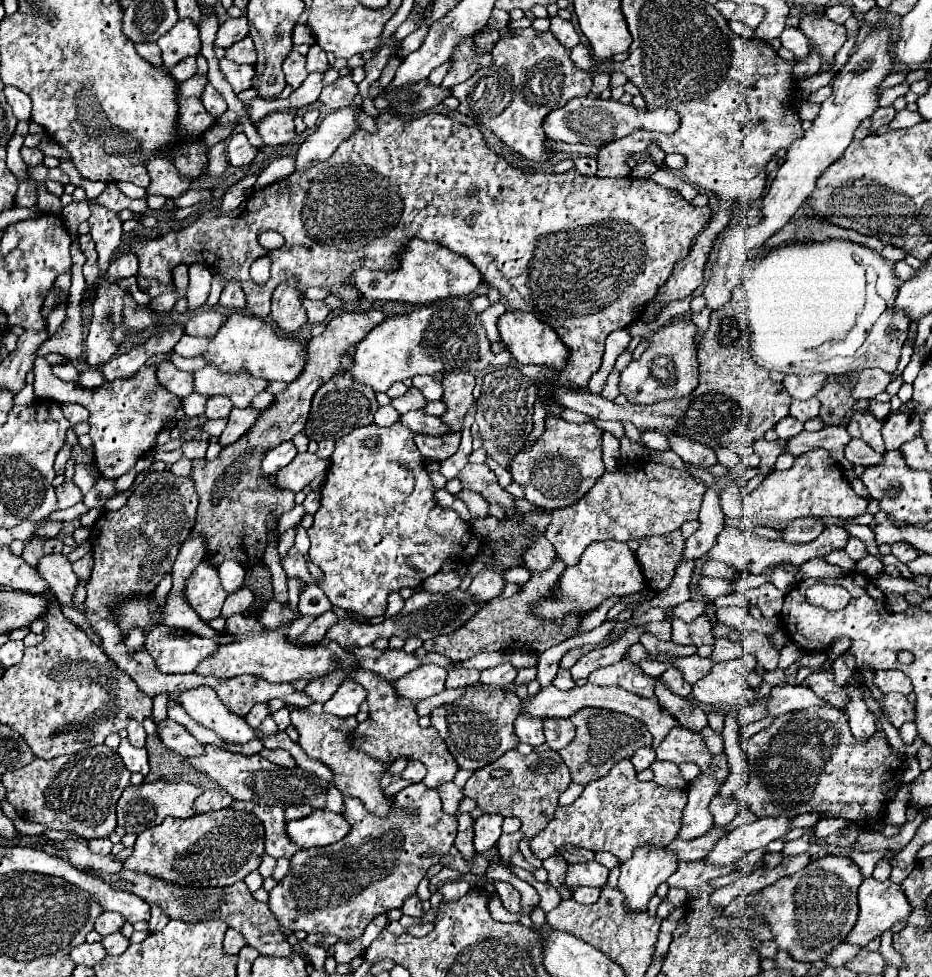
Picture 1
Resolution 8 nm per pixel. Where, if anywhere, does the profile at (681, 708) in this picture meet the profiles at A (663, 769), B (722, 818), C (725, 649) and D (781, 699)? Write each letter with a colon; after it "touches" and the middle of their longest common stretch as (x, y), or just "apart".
A: apart
B: apart
C: apart
D: apart

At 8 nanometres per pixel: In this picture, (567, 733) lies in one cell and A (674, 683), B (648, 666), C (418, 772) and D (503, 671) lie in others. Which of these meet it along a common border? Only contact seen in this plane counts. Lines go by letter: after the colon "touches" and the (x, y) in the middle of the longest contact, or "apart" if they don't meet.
A: apart
B: apart
C: apart
D: apart

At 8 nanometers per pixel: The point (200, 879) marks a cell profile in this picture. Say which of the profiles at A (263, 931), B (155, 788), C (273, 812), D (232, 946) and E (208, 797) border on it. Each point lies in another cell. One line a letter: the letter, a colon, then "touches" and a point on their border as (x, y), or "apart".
A: touches (177, 884)
B: touches (164, 820)
C: touches (258, 822)
D: apart
E: touches (211, 810)

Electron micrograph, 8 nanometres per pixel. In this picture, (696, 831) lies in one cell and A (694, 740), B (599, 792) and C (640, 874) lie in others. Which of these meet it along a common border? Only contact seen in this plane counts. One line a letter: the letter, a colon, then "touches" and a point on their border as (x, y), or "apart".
A: touches (712, 766)
B: touches (681, 812)
C: apart

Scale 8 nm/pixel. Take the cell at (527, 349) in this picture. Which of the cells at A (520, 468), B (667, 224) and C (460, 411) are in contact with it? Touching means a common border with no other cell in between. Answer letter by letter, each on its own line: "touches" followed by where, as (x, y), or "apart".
A: apart
B: touches (551, 327)
C: apart

